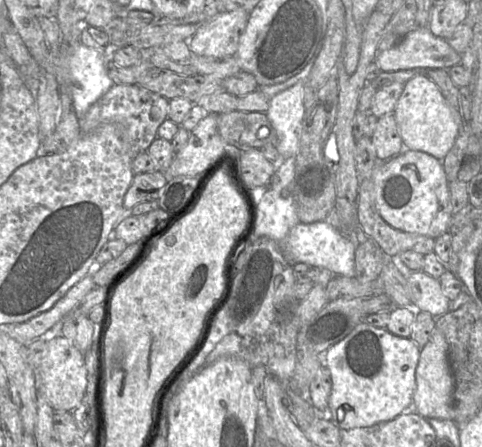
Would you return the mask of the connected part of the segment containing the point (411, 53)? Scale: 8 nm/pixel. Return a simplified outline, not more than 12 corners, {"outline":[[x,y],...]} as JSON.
{"outline":[[427,26],[378,52],[383,72],[449,69],[460,54]]}

